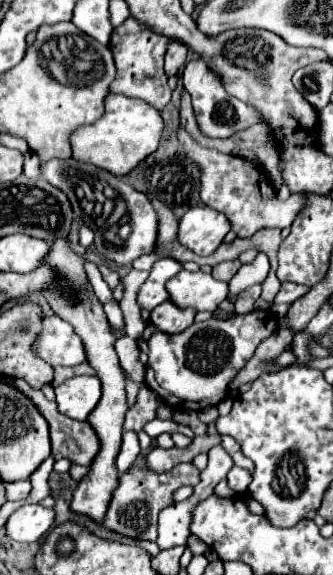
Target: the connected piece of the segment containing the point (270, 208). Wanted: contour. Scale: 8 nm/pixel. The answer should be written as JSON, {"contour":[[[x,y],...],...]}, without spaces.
{"contour":[[[180,126],[178,136],[182,146],[188,152],[188,158],[200,164],[200,172],[202,172],[200,198],[204,200],[206,206],[218,212],[224,212],[228,216],[232,230],[238,234],[238,238],[250,238],[256,234],[256,230],[262,230],[262,228],[286,228],[300,214],[300,210],[304,210],[306,206],[304,194],[298,194],[286,202],[280,202],[262,168],[250,166],[236,156],[224,156],[216,150],[202,148],[198,142],[192,140],[192,136],[184,130],[184,126]]]}

